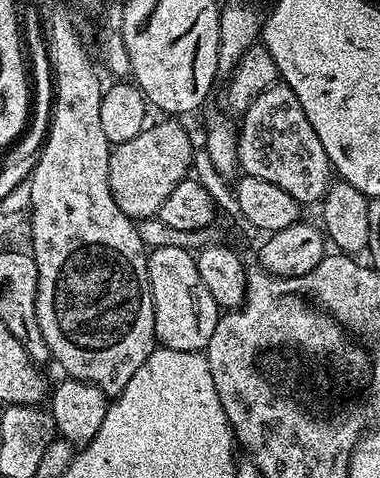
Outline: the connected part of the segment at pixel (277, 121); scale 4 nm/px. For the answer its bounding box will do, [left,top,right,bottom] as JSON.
[238,83,334,207]

